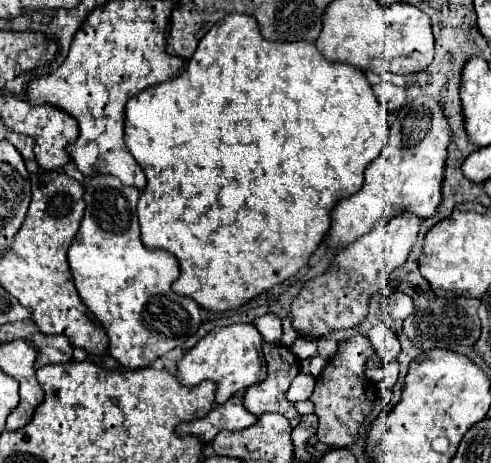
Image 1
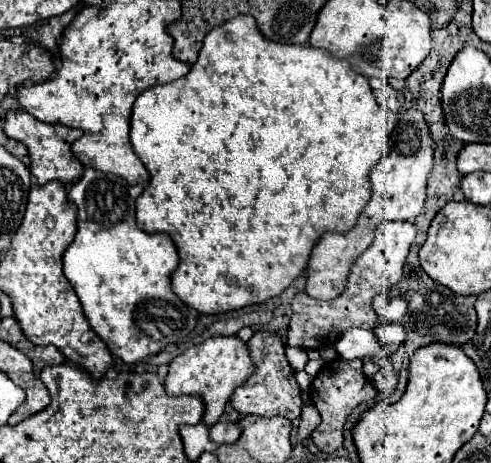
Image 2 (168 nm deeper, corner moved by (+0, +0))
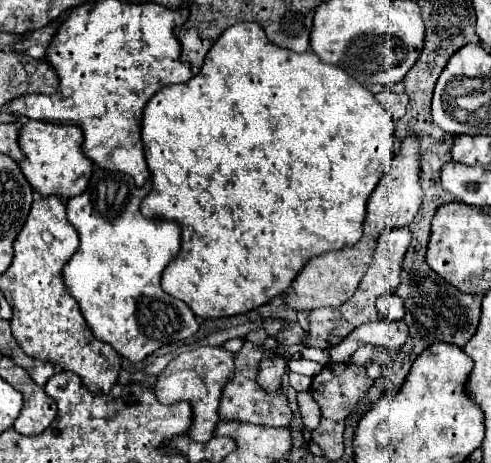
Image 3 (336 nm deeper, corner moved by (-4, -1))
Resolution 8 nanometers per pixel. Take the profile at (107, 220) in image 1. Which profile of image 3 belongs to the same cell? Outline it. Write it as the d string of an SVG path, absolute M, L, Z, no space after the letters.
M94 168L88 188L68 200L66 216L68 222L80 236L80 248L70 258L70 262L62 268L62 280L70 296L80 306L82 316L86 318L94 336L102 342L108 342L120 356L140 362L154 350L168 344L168 338L182 338L182 322L196 322L192 310L168 296L160 288L162 270L176 258L180 250L180 224L172 220L150 220L142 216L140 202L150 192L152 184L148 182L142 188L136 188L134 178L124 172L108 172L102 168Z

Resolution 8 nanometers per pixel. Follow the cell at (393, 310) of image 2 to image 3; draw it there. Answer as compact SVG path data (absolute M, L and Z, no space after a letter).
M388 292L376 301L378 313L388 320L402 320L404 318L404 304L396 296L396 292Z

